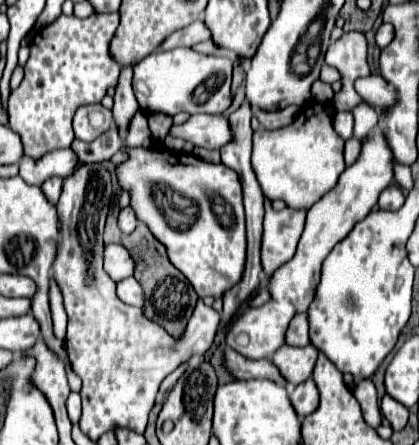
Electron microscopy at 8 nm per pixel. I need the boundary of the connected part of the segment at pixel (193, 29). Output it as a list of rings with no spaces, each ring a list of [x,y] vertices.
[[[200,19],[200,21],[194,21],[192,25],[184,27],[184,29],[178,29],[176,33],[172,33],[160,49],[174,49],[174,47],[192,47],[196,43],[202,43],[202,41],[208,41],[210,39],[210,29],[206,27],[206,23]]]

